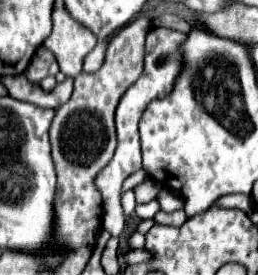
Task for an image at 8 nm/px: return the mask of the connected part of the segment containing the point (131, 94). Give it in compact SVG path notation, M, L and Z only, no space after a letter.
M152 28L146 36L146 58L144 58L144 72L142 76L122 94L120 104L116 108L116 132L118 132L118 148L114 152L114 158L108 166L104 166L98 176L94 178L96 188L102 194L104 200L104 216L102 216L102 228L108 230L114 238L118 238L124 230L124 210L122 210L122 182L142 168L140 158L140 140L138 140L138 122L150 102L156 98L166 98L170 90L174 88L178 76L184 70L184 58L180 52L180 46L186 42L188 34L170 30L170 28Z

